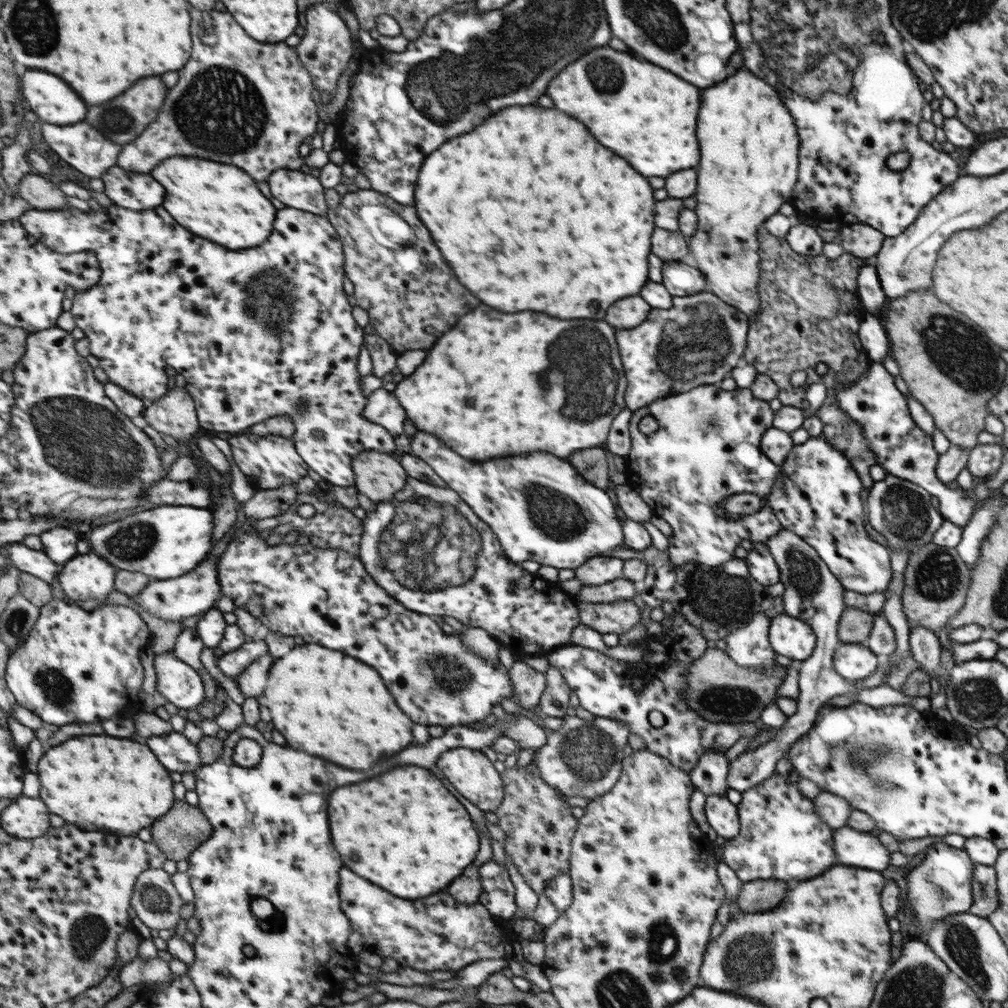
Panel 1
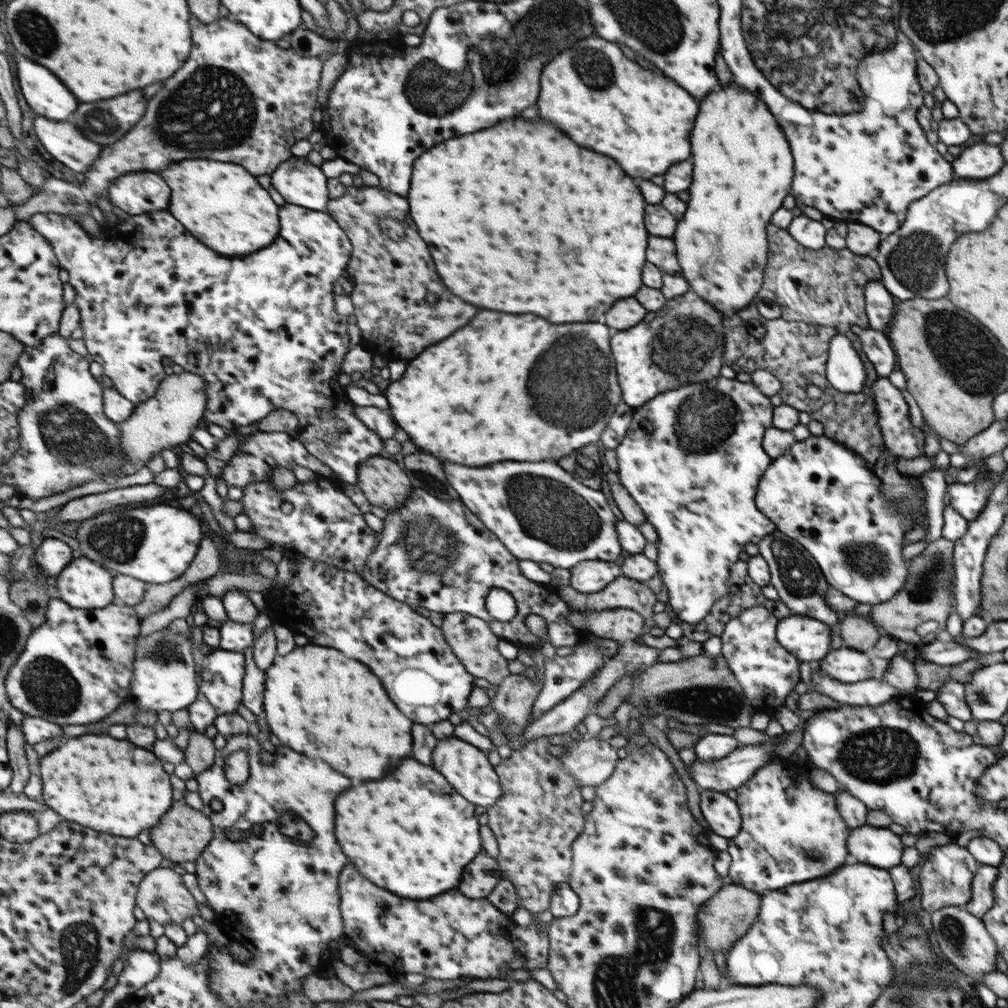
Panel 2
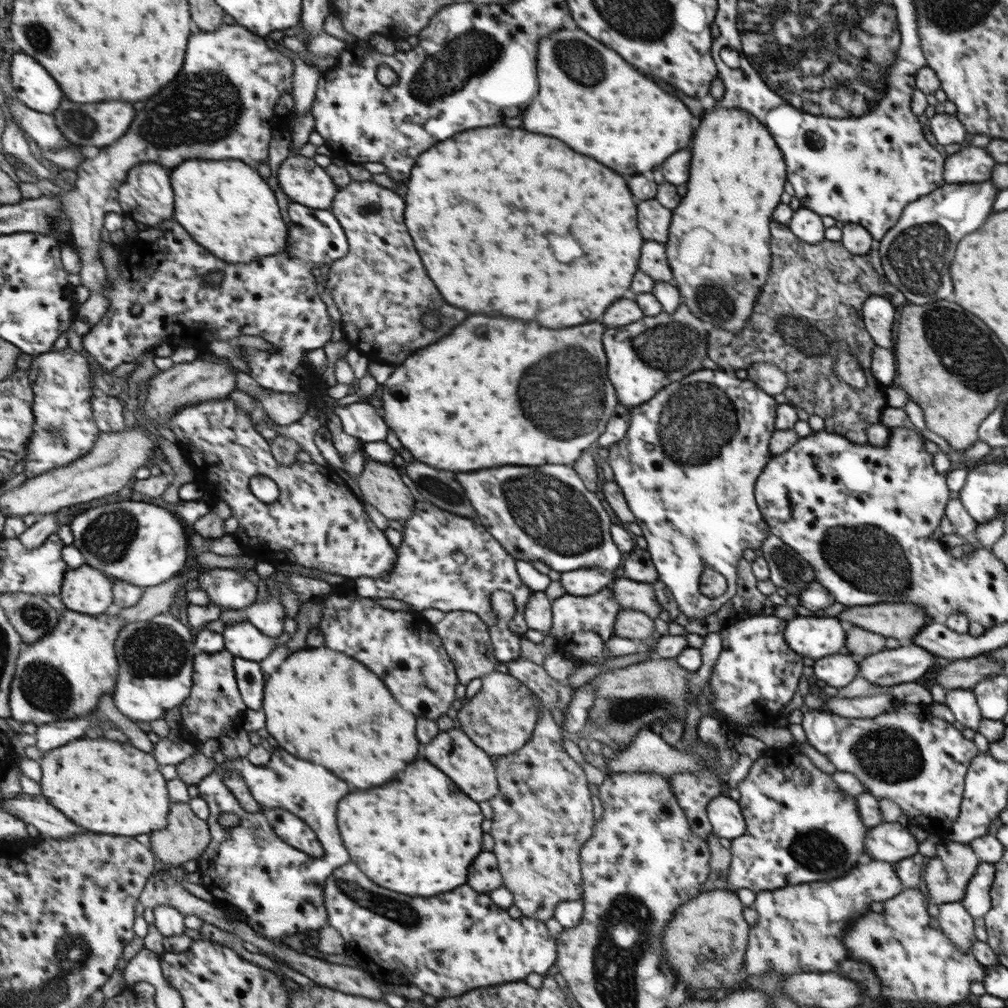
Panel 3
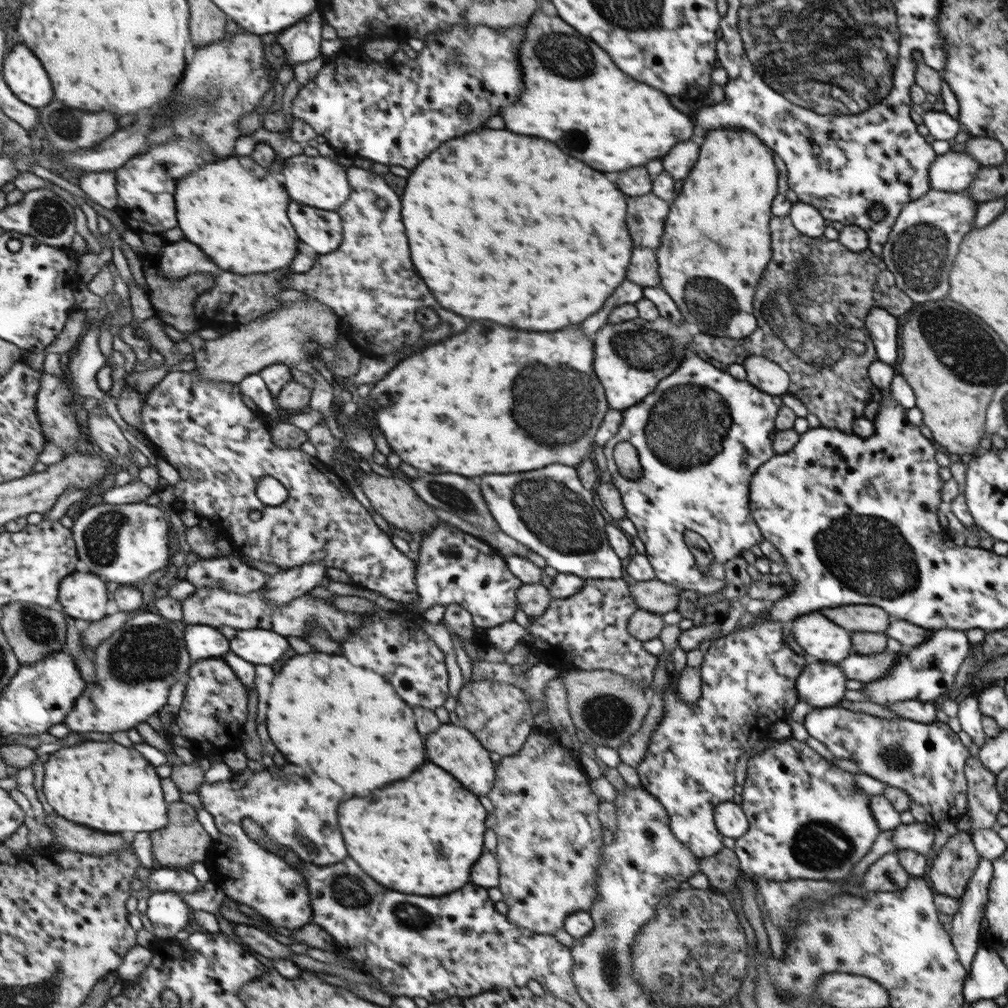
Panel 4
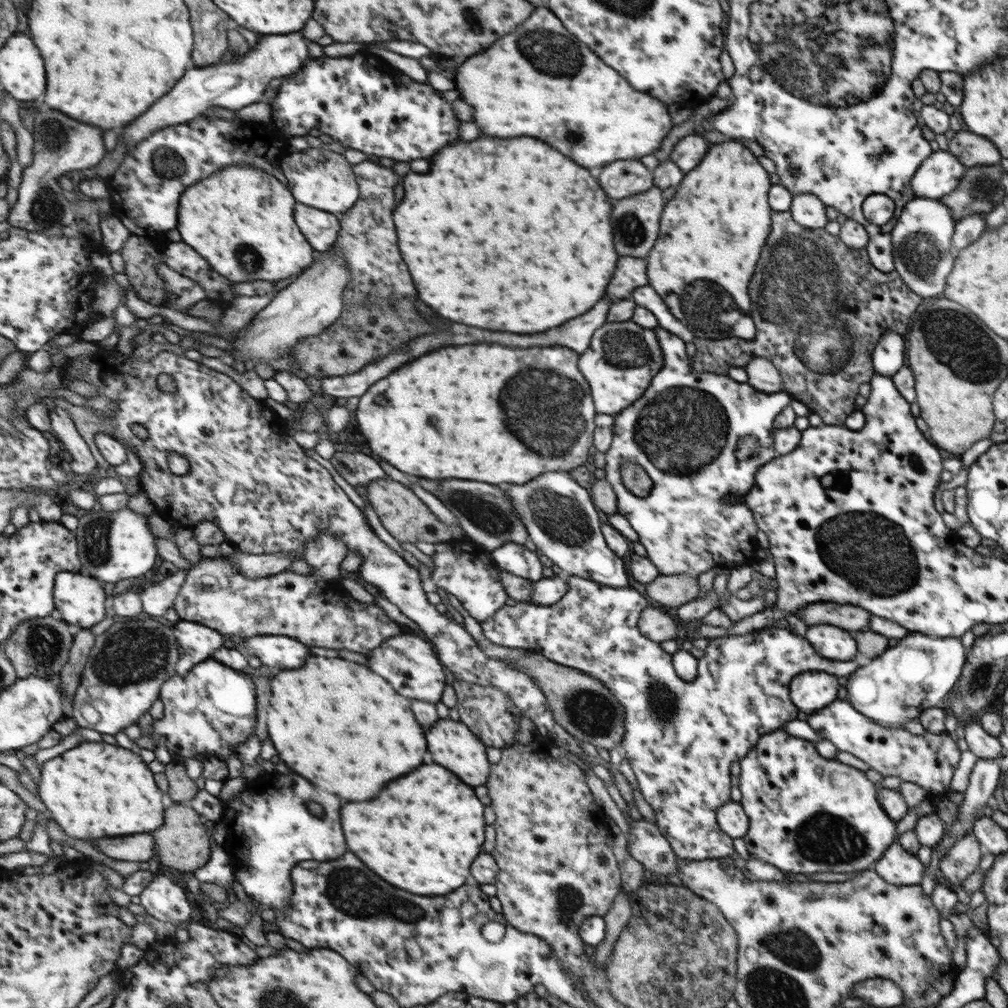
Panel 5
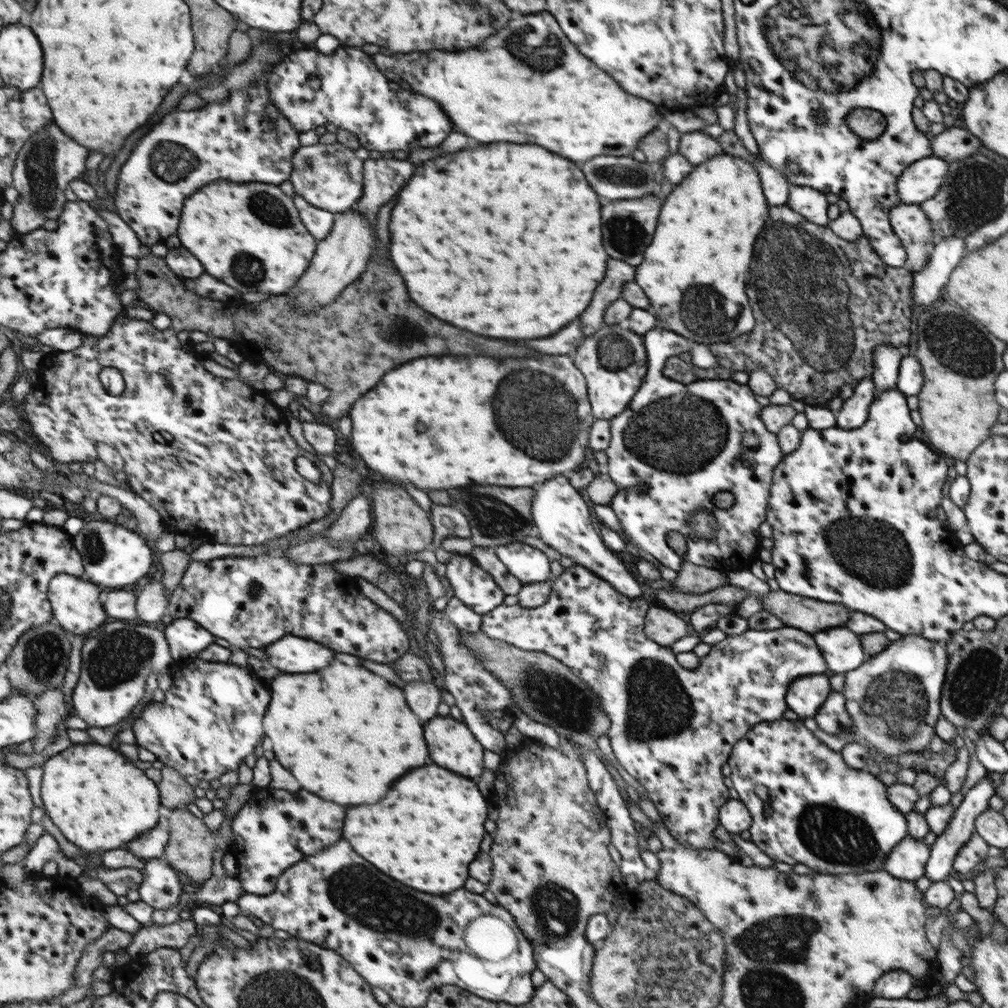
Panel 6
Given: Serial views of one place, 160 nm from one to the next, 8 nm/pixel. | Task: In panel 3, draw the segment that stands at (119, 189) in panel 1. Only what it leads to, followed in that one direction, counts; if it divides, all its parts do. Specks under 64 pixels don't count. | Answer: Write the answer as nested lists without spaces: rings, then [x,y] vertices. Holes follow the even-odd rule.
[[[145,163],[129,170],[128,180],[120,188],[120,200],[127,219],[158,228],[164,220],[175,216],[175,194],[169,170],[157,163]]]

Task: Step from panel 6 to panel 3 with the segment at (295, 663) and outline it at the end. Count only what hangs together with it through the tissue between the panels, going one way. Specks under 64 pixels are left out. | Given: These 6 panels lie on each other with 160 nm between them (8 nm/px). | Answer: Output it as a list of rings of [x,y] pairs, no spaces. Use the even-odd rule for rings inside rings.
[[[249,621],[227,624],[222,633],[226,649],[236,658],[245,658],[259,663],[269,658],[279,646],[289,642],[292,636],[287,632],[284,632],[279,638],[265,636]]]

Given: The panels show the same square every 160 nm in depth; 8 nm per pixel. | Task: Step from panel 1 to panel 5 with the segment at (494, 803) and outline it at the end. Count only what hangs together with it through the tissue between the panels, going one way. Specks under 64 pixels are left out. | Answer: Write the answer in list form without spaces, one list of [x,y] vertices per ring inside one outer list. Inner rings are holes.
[[[438,719],[433,723],[433,728],[427,732],[429,736],[429,750],[433,752],[433,762],[449,768],[449,772],[457,772],[461,780],[469,786],[485,785],[489,776],[489,764],[485,760],[485,746],[469,729],[459,721]]]

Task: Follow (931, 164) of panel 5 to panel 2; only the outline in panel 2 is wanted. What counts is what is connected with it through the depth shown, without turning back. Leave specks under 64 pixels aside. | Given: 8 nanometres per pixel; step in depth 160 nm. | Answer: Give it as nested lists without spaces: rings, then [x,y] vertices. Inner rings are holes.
[[[985,142],[968,146],[953,159],[953,172],[958,179],[983,180],[1000,172],[1005,164],[1000,145]]]

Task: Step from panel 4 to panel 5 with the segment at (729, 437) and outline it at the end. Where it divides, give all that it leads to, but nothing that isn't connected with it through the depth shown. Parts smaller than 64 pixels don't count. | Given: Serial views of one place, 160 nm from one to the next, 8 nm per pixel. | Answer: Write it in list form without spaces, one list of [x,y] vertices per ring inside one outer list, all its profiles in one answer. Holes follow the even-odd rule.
[[[657,326],[654,331],[657,332],[658,343],[660,344],[661,350],[665,350],[665,356],[669,356],[669,364],[665,364],[665,368],[661,368],[661,370],[656,372],[657,376],[655,376],[655,378],[652,377],[649,388],[647,388],[645,394],[637,400],[637,404],[631,404],[631,406],[627,406],[627,408],[624,408],[621,412],[613,416],[612,440],[609,449],[604,452],[604,479],[612,486],[613,492],[615,493],[616,512],[624,516],[631,525],[631,528],[637,533],[638,542],[640,542],[641,546],[645,549],[646,557],[653,563],[659,575],[671,576],[672,574],[688,574],[689,576],[698,577],[699,575],[703,575],[704,572],[711,570],[715,564],[721,564],[723,560],[726,560],[727,565],[745,565],[743,562],[747,562],[749,558],[755,558],[753,554],[755,554],[755,550],[759,547],[758,542],[755,542],[755,534],[758,534],[758,526],[755,524],[752,512],[747,508],[744,501],[726,504],[725,498],[729,495],[740,496],[740,499],[745,496],[746,492],[754,485],[754,472],[757,471],[762,464],[778,457],[779,454],[773,449],[773,435],[776,434],[778,429],[775,425],[775,418],[780,414],[781,410],[785,407],[789,407],[791,395],[783,390],[774,393],[762,393],[754,389],[752,385],[733,381],[727,374],[719,375],[717,373],[692,371],[691,368],[689,368],[692,362],[687,364],[688,357],[687,352],[685,352],[685,342],[659,326]],[[743,436],[752,436],[755,438],[755,441],[757,441],[757,448],[751,450],[751,454],[742,454],[737,450],[739,449],[739,440],[741,440]],[[623,461],[637,463],[651,479],[651,488],[644,497],[633,496],[633,494],[622,485],[619,465]]]

